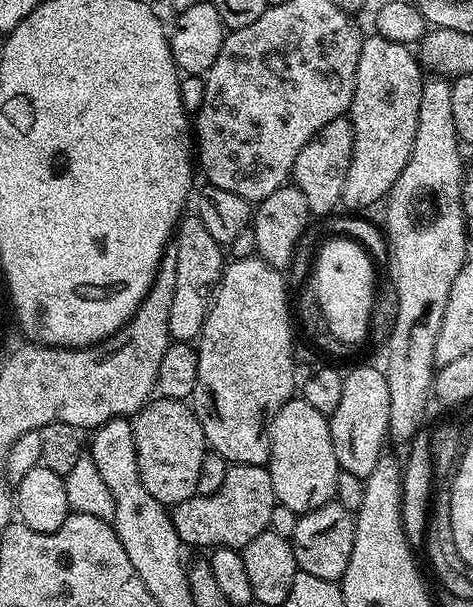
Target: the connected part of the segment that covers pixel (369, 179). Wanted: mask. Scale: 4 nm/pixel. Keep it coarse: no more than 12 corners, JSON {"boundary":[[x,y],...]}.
{"boundary":[[363,39],[348,113],[343,209],[403,179],[424,69],[407,45]]}

